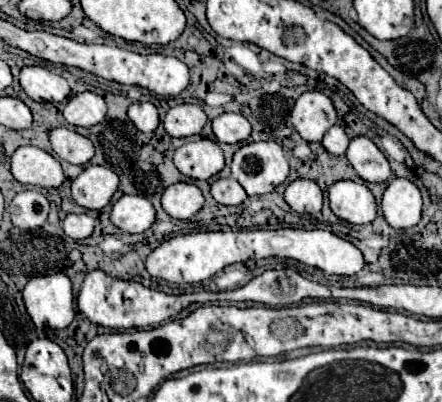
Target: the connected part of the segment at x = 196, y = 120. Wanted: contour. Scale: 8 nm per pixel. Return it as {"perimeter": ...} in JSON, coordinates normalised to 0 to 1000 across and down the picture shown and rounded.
{"perimeter":[[[405,259],[378,274],[369,294],[369,318],[391,343],[419,343],[450,333],[468,303],[468,284],[446,259]]]}

